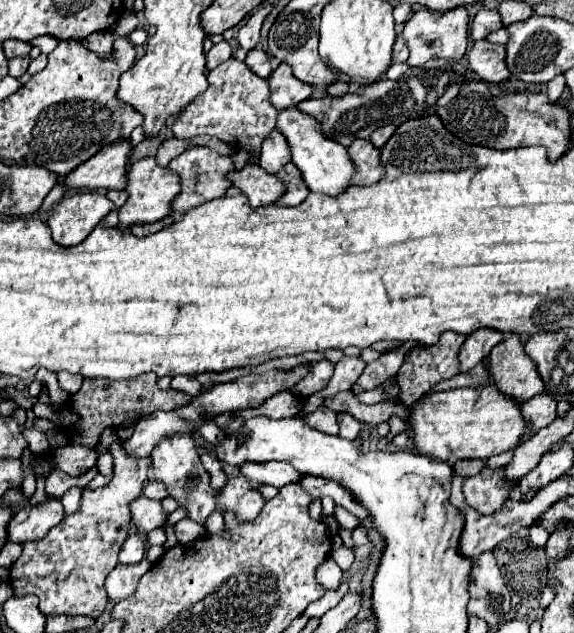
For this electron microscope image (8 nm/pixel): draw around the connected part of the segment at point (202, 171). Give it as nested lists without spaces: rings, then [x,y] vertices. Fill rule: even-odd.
[[[189,147],[185,153],[181,153],[179,157],[175,157],[169,163],[169,169],[173,169],[175,173],[179,173],[181,177],[181,193],[179,197],[173,201],[173,217],[179,219],[181,215],[185,215],[189,209],[199,207],[211,199],[219,199],[225,195],[225,191],[231,187],[227,173],[233,171],[233,161],[231,157],[223,157],[217,151],[209,149],[209,147]]]

